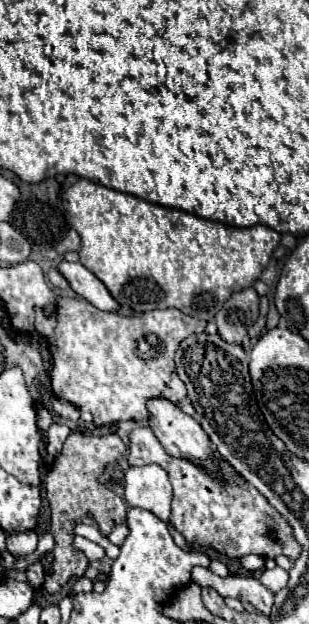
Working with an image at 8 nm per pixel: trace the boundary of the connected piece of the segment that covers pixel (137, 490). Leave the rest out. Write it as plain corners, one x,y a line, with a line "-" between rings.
160,465
128,467
126,481
124,481
124,497
130,507
146,509
154,513
158,519
162,519
168,525
174,543
182,549
190,549
186,539
170,523
172,485
166,471

